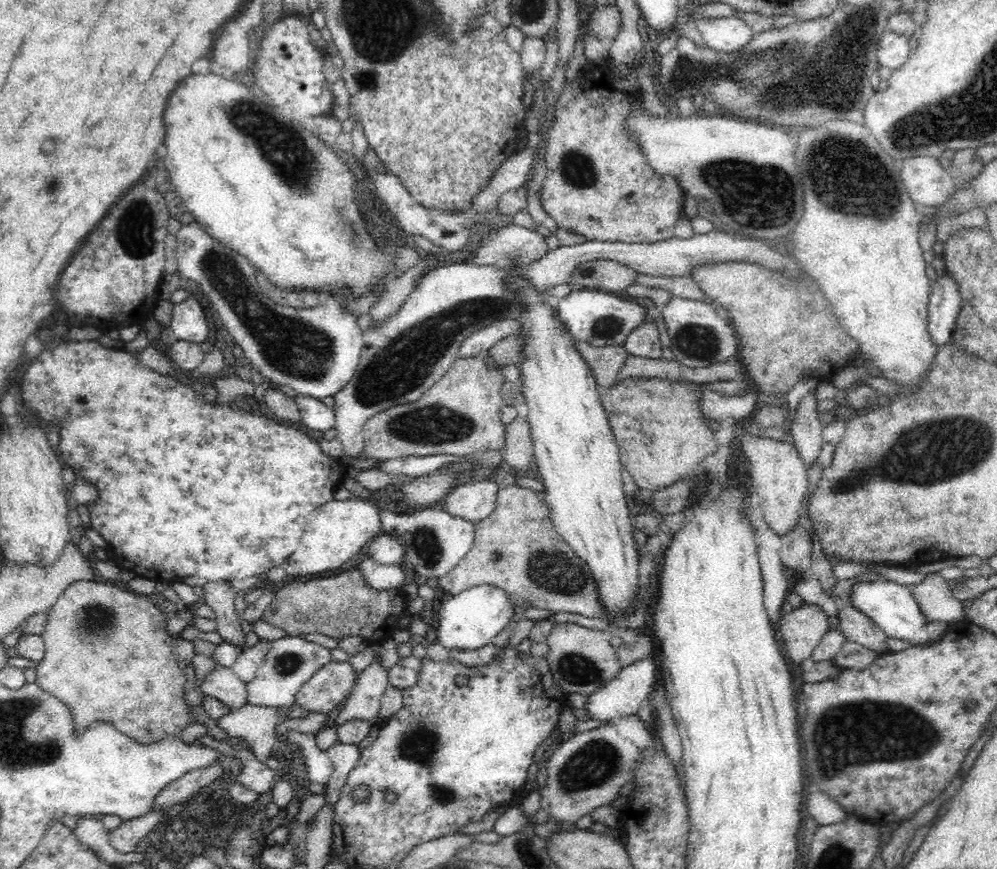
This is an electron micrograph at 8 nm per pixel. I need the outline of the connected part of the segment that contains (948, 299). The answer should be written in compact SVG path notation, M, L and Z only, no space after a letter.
M943 275L930 290L927 332L937 350L940 350L951 342L962 301L958 283L950 275Z

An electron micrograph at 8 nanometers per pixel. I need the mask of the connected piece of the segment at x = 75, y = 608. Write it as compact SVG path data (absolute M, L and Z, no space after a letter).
M78 581L67 586L66 590L58 597L58 600L47 610L47 623L44 632L41 634L45 642L46 652L42 660L34 666L36 679L35 683L46 693L64 703L70 709L72 721L74 721L74 731L83 733L94 723L110 723L116 731L129 737L130 740L149 745L159 743L164 737L174 737L180 740L181 732L186 728L198 726L196 719L190 713L190 704L184 698L184 685L186 675L184 674L184 664L180 663L178 655L174 652L174 635L166 630L168 626L168 616L162 611L161 603L153 603L146 596L140 596L132 591L124 591L109 583L97 583L94 581Z

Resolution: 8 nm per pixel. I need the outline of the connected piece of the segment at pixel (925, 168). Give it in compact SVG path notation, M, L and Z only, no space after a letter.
M907 158L903 160L899 173L910 199L922 207L938 207L954 192L953 178L948 170L940 167L937 158Z

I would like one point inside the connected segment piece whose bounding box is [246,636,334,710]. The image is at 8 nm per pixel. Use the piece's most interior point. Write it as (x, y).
(289, 662)

